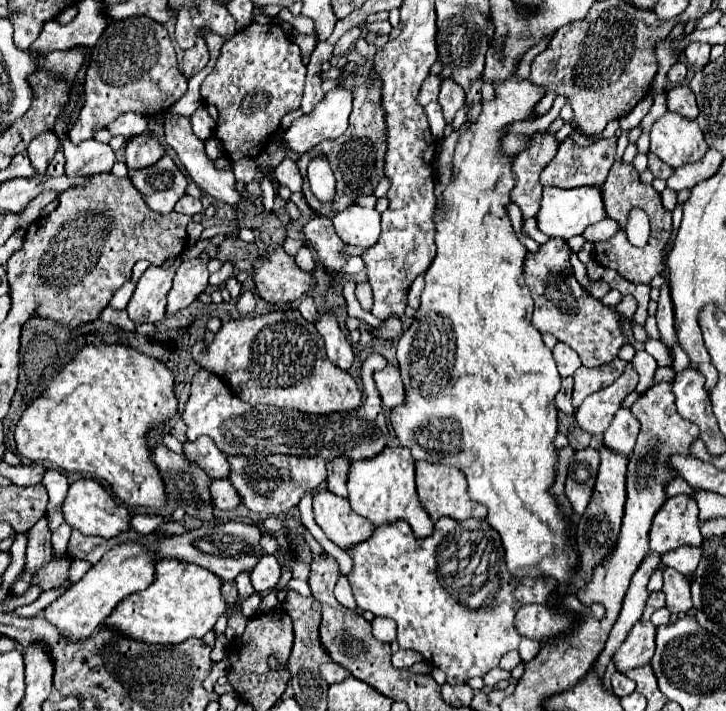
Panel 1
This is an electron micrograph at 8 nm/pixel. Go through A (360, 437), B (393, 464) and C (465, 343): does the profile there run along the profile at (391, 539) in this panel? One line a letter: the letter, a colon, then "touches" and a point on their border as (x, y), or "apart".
A: apart
B: touches (410, 528)
C: touches (506, 563)

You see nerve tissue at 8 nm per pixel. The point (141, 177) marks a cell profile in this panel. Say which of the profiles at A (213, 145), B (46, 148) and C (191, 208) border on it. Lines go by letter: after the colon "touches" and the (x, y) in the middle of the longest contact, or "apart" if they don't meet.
A: apart
B: apart
C: touches (178, 200)

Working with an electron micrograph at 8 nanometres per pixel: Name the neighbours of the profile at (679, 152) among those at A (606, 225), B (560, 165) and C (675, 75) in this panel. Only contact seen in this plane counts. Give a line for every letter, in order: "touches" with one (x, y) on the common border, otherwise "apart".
A: apart
B: apart
C: apart

